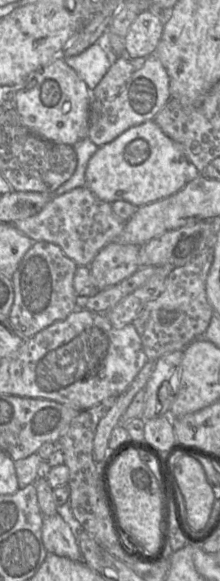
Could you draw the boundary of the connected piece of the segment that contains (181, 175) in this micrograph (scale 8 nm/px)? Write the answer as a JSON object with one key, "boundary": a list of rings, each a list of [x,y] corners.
{"boundary":[[[151,120],[131,127],[112,142],[98,148],[88,162],[85,171],[85,187],[101,201],[110,204],[126,201],[141,207],[176,194],[200,174],[177,144],[163,133],[154,120]]]}

